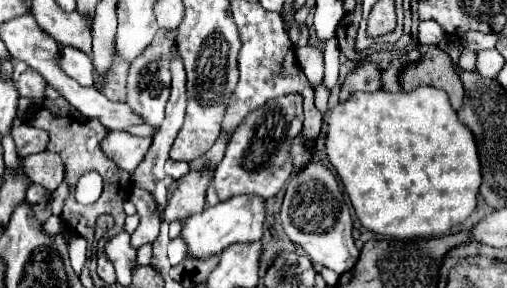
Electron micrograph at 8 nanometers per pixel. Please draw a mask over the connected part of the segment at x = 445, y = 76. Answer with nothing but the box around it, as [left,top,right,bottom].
[401,46,465,110]

